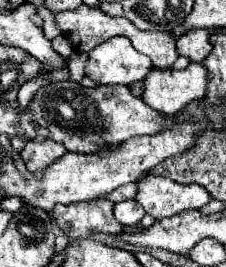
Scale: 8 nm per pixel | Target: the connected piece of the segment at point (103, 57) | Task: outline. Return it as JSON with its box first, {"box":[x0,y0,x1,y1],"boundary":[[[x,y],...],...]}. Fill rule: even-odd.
{"box":[86,38,152,84],"boundary":[[[110,38],[90,52],[86,76],[96,84],[132,84],[144,80],[152,60],[128,42],[128,38]]]}

